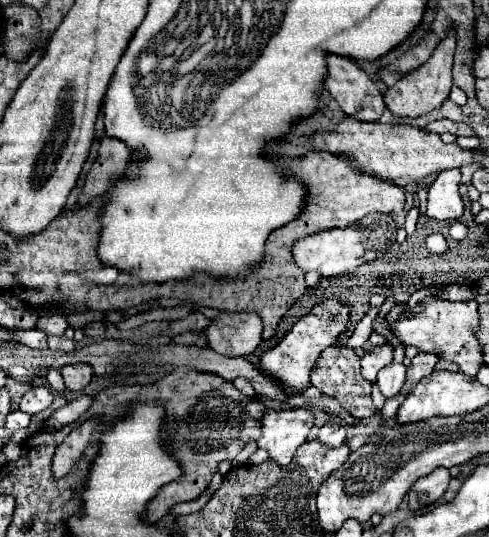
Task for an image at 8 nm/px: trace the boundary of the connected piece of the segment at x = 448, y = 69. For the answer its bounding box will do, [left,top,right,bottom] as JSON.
[384,28,456,116]

